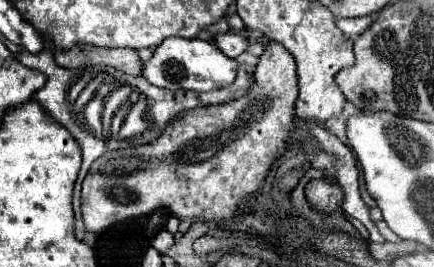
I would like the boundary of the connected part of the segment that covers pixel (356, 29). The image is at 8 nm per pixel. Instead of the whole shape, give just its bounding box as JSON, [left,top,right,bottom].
[336,16,372,36]

